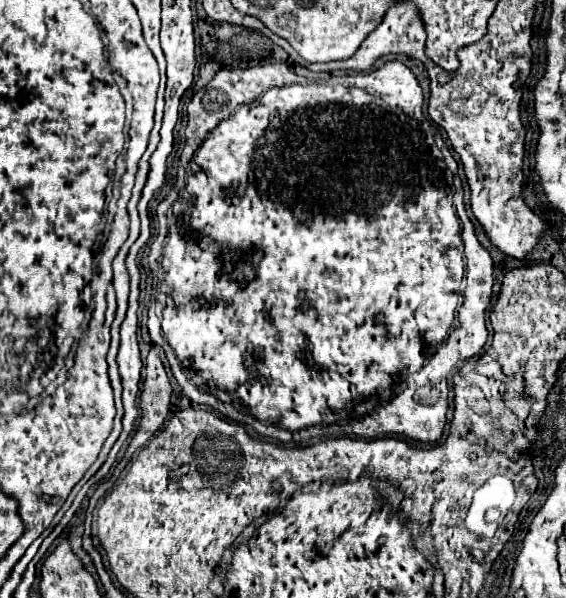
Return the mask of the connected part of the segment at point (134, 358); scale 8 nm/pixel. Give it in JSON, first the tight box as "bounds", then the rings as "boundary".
{"bounds":[120,244,142,390],"boundary":[[[140,244],[134,246],[134,254],[130,260],[130,306],[126,320],[122,322],[122,346],[120,346],[120,374],[124,380],[124,390],[140,390],[140,372],[142,372],[142,360],[140,360],[140,350],[138,350],[138,340],[136,340],[136,330],[138,330],[138,296],[140,296],[140,268],[138,268],[138,254],[140,254]]]}

